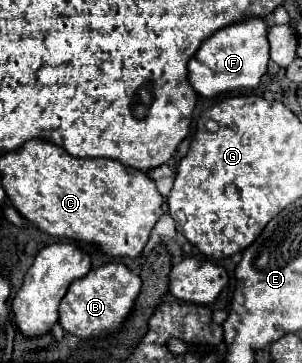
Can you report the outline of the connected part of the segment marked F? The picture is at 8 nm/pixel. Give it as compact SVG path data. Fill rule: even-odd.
M262 17L246 19L208 37L188 63L190 83L202 97L212 97L230 89L256 87L268 65L268 25Z

